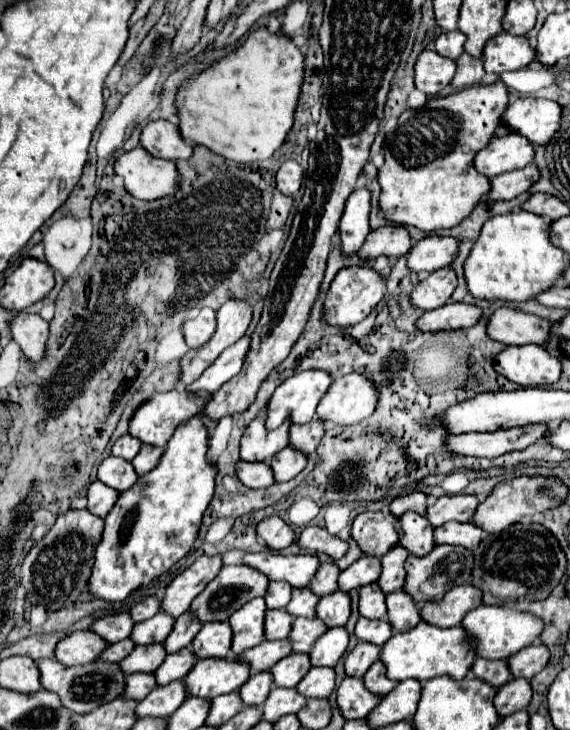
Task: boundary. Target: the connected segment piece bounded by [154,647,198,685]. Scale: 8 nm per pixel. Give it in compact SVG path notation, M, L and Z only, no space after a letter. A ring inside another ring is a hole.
M190 647L168 655L164 665L160 665L154 673L158 685L166 685L176 679L184 679L184 675L188 675L188 671L196 665L196 661L198 661L198 657L194 655L194 651Z

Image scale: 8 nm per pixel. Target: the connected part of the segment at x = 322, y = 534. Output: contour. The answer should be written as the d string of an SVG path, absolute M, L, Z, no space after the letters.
M318 525L306 527L298 537L298 545L308 553L326 553L334 561L340 559L348 551L346 541L330 535L324 527L318 527Z

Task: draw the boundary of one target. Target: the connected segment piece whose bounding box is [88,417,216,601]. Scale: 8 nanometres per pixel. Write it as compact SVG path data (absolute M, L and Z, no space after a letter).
M192 417L190 421L182 423L168 441L160 465L152 469L148 475L142 475L134 487L120 493L116 505L104 519L106 521L104 535L94 553L96 561L92 567L92 575L88 579L88 593L94 599L124 601L132 591L146 587L154 577L168 571L180 557L184 557L192 549L202 515L214 493L216 467L212 467L206 461L206 449L208 449L206 427L202 425L200 417Z

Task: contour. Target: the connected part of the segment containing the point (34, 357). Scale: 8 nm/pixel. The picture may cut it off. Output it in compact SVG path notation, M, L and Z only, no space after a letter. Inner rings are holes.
M18 313L10 327L12 327L12 337L20 345L22 353L32 363L40 363L40 359L44 359L46 355L48 323L40 315Z

